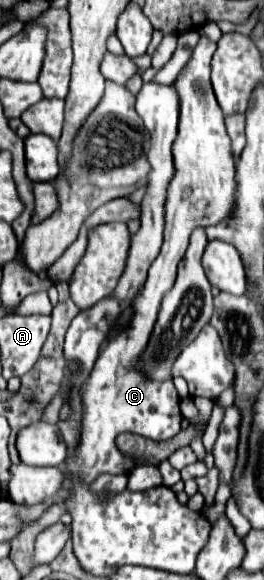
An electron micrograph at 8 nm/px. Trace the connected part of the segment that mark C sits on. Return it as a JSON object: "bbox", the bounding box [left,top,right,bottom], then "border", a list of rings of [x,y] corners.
{"bbox":[67,36,235,482],"border":[[[201,36],[191,60],[183,66],[173,84],[179,94],[181,112],[179,136],[173,144],[177,172],[167,190],[165,204],[165,240],[159,256],[149,268],[145,286],[133,302],[133,314],[127,326],[115,332],[115,336],[111,336],[101,346],[95,368],[89,380],[83,384],[83,434],[77,450],[67,456],[67,476],[69,472],[79,472],[87,482],[93,482],[103,472],[129,472],[135,464],[115,446],[115,438],[121,432],[143,434],[151,440],[167,440],[181,430],[183,416],[179,410],[179,394],[173,386],[173,380],[151,380],[141,370],[137,370],[137,364],[151,340],[151,332],[159,316],[159,304],[175,282],[177,264],[187,250],[193,228],[217,224],[233,210],[235,158],[231,154],[231,140],[225,132],[223,112],[215,100],[209,80],[211,56],[215,48],[217,46],[207,36]]]}

